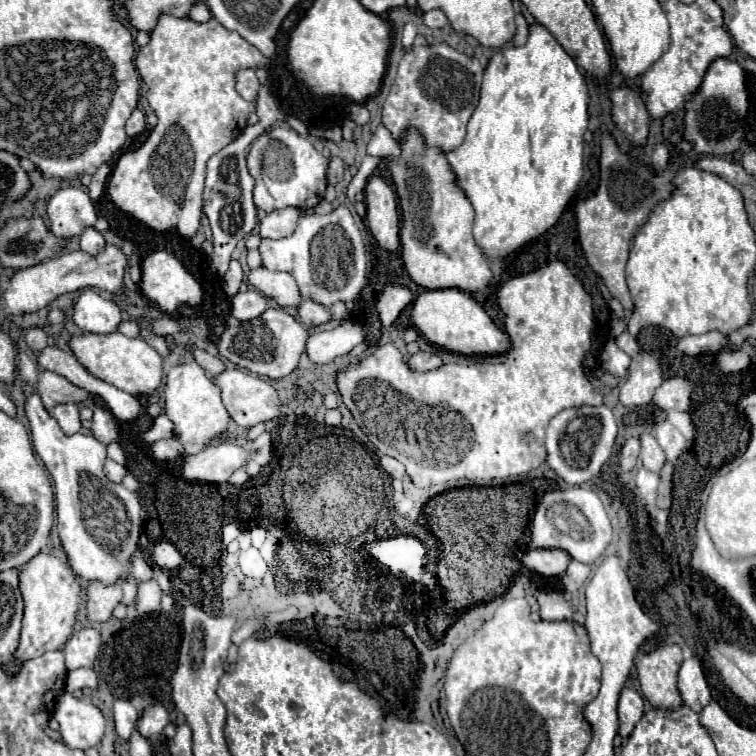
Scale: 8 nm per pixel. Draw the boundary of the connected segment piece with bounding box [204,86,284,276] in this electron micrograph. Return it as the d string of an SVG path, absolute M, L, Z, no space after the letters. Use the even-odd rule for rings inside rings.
M262 86L258 98L256 98L256 114L260 116L256 124L250 124L244 128L244 132L230 142L226 148L222 148L218 154L214 154L208 160L206 168L206 188L204 188L204 214L210 220L210 228L214 234L214 252L210 254L210 266L216 270L218 276L224 276L232 258L232 252L236 248L236 242L246 238L252 228L256 226L256 206L252 202L252 188L254 178L248 174L246 168L246 148L250 142L268 130L268 126L274 126L276 122L284 120L284 112L280 108L278 98L272 94L268 86Z

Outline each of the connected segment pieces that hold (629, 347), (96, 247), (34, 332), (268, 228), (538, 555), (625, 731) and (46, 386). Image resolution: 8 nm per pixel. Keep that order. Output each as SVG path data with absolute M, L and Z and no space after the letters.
M622 332L618 338L616 338L616 344L618 344L618 348L622 348L628 356L636 356L638 352L640 352L640 348L638 348L638 342L628 334L628 332Z
M86 228L80 236L80 250L90 256L96 256L98 252L102 252L102 248L106 248L104 236L94 228Z
M30 328L26 332L26 344L38 354L48 344L48 334L44 328Z
M282 208L266 214L260 220L260 236L262 238L284 238L290 236L296 228L296 220L300 216L298 208Z
M528 550L522 562L542 576L558 576L570 564L570 554L566 550Z
M624 688L620 694L620 702L618 702L618 720L620 720L618 734L622 738L628 738L643 714L644 700L642 700L642 696L632 688Z
M46 370L38 376L38 394L48 410L52 410L56 404L80 404L90 396L90 392L70 384L70 380L64 376Z

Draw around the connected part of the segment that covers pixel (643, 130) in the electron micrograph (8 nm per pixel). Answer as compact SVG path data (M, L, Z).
M614 88L610 94L612 116L616 126L628 134L632 144L646 144L648 138L648 110L640 94L632 88Z

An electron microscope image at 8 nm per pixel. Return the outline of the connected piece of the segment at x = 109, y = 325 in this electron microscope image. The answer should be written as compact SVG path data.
M84 290L74 304L72 320L84 332L110 334L122 320L122 310L114 300L102 298L94 290Z

